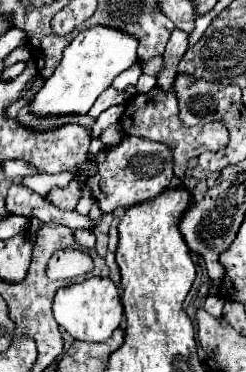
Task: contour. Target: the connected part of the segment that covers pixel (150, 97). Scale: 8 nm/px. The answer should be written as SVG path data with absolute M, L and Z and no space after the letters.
M154 87L148 93L134 95L126 105L120 125L126 135L138 135L138 137L146 137L146 139L168 145L174 153L174 175L178 177L180 183L184 183L184 179L186 179L186 163L190 159L196 159L204 151L220 151L228 145L228 133L222 123L208 123L204 127L186 127L180 121L178 99L174 93L174 87L170 87L166 93L160 87Z

